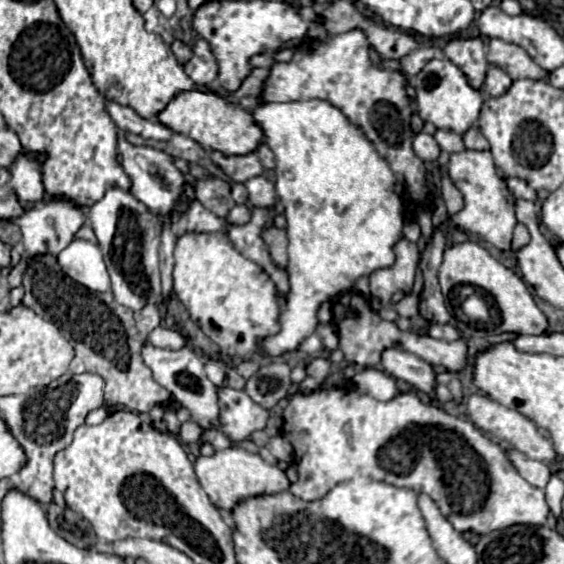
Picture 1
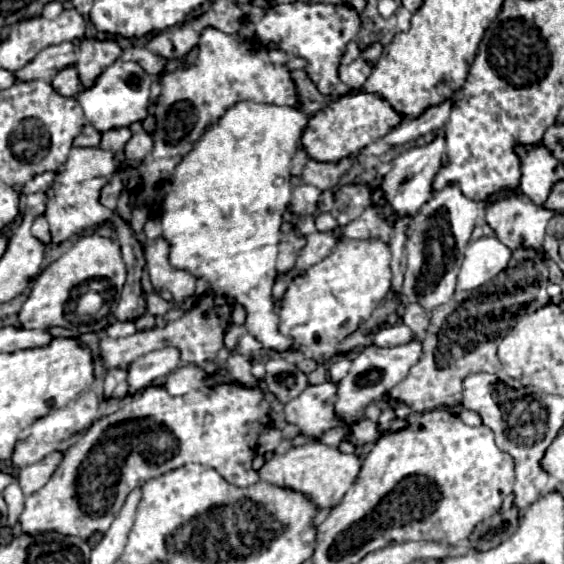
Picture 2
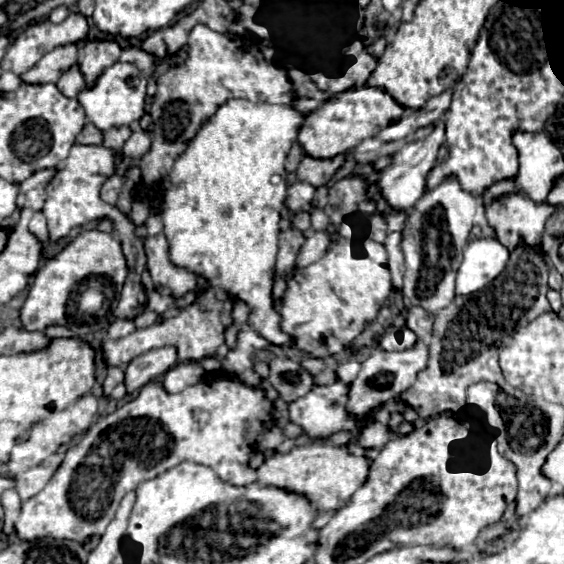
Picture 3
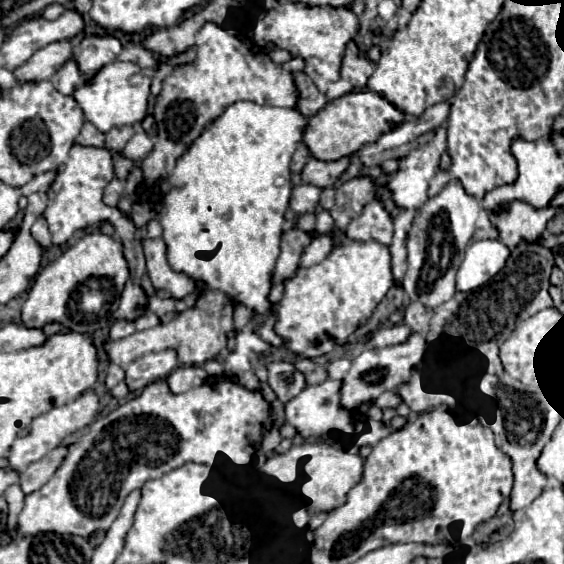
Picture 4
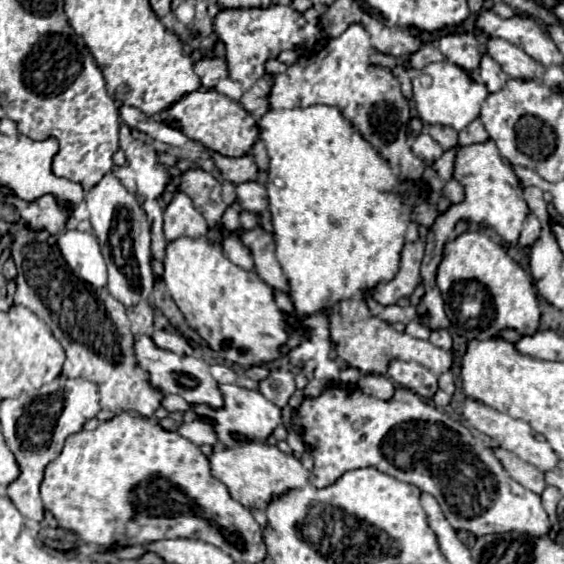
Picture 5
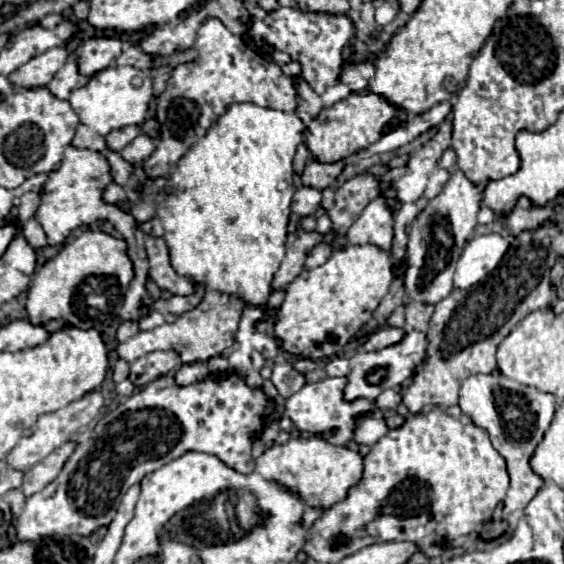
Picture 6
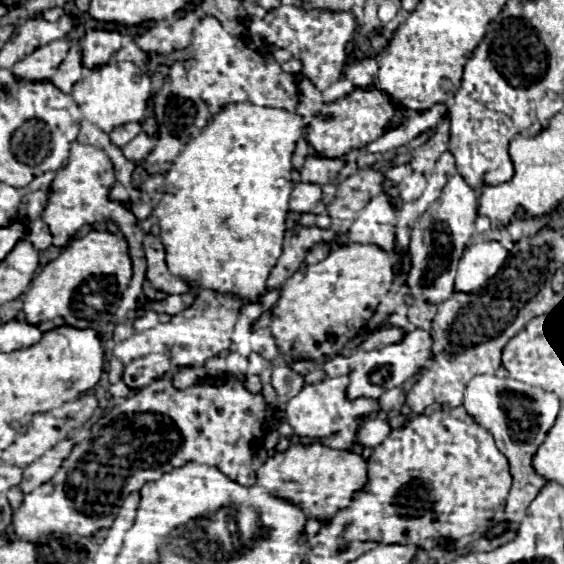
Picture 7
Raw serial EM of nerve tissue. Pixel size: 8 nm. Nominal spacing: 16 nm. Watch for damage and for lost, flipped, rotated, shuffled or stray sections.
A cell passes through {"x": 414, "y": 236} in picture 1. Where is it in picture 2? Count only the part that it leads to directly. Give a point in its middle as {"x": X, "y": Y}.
{"x": 154, "y": 230}

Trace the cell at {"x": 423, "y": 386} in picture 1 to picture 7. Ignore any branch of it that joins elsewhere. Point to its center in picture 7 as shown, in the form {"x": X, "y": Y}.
{"x": 140, "y": 372}

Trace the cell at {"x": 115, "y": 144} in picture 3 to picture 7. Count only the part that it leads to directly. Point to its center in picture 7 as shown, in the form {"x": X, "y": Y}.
{"x": 123, "y": 135}

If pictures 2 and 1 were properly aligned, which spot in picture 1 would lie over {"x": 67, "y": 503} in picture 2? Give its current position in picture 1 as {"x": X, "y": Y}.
{"x": 500, "y": 497}

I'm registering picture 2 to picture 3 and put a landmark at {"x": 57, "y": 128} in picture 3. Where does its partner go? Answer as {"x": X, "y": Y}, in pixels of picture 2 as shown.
{"x": 55, "y": 129}

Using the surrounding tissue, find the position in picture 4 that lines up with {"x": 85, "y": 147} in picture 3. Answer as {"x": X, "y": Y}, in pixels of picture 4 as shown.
{"x": 85, "y": 149}

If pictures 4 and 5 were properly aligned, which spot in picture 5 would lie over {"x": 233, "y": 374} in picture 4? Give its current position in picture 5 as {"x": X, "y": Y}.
{"x": 331, "y": 382}

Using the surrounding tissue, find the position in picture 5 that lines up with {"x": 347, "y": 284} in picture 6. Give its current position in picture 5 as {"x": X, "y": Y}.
{"x": 206, "y": 284}

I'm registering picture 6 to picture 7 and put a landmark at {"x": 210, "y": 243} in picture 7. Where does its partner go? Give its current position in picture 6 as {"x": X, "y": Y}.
{"x": 216, "y": 244}

